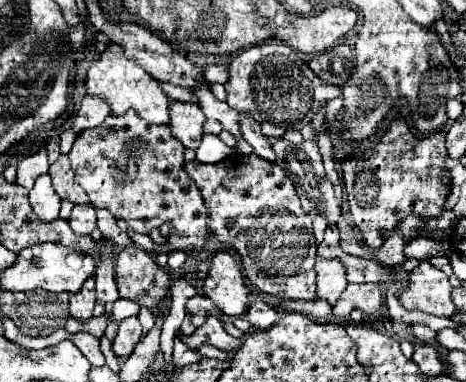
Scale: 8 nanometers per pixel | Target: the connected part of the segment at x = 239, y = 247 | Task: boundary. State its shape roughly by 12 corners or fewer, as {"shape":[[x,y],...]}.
{"shape":[[256,153],[184,163],[248,281],[316,299],[312,217]]}

